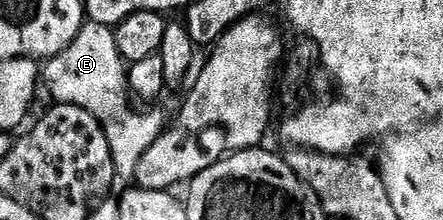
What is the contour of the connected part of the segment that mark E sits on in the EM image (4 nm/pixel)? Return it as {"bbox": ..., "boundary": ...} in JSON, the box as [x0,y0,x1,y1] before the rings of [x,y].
{"bbox":[42,21,166,192],"boundary":[[[85,21],[75,40],[63,52],[49,59],[42,70],[43,85],[46,84],[55,103],[82,107],[104,128],[116,174],[112,186],[118,192],[131,187],[138,160],[166,128],[162,111],[150,108],[146,113],[130,108],[132,96],[128,89],[127,71],[127,65],[118,52],[115,31],[89,21]]]}

